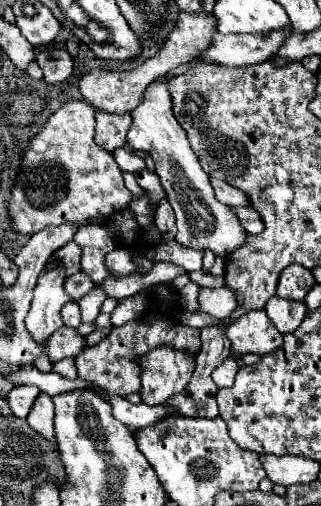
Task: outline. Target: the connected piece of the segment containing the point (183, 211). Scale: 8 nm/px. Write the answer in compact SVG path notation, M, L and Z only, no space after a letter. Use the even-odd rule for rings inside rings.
M158 77L144 89L142 103L130 113L132 127L128 131L128 145L132 149L142 151L150 149L150 155L156 163L156 173L176 213L176 241L184 247L212 249L216 255L228 255L244 243L246 231L240 227L238 217L230 211L230 207L222 205L214 197L210 177L202 171L198 157L194 155L186 139L186 131L180 127L172 113L172 97L168 91L168 83L168 77Z

